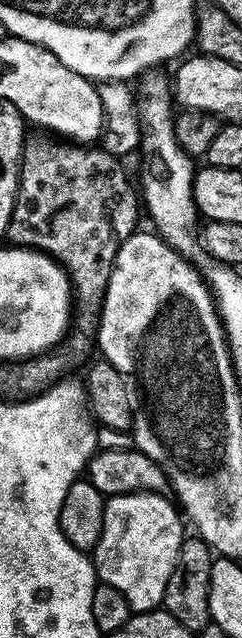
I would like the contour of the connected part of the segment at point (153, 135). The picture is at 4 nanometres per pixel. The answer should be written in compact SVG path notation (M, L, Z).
M146 71L141 74L136 85L135 104L141 130L139 149L141 153L145 152L145 158L141 161L139 197L143 202L143 209L145 207L150 219L153 220L152 228L156 230L161 240L173 246L186 258L193 259L196 253L199 253L199 241L195 236L195 230L199 225L199 214L197 204L193 201L195 165L175 139L173 130L175 113L174 110L169 110L171 81L166 74L164 77L161 71Z

